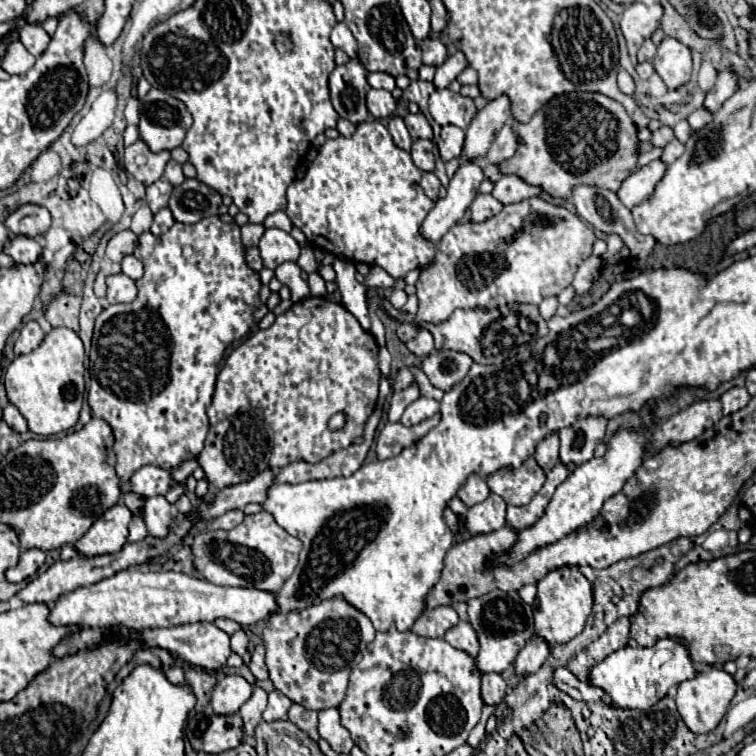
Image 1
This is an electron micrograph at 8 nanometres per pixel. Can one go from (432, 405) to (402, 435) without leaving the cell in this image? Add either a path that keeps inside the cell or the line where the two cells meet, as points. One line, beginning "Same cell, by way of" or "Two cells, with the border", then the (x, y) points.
Two cells, with the border (400, 421), (405, 426), (414, 426), (439, 412)

